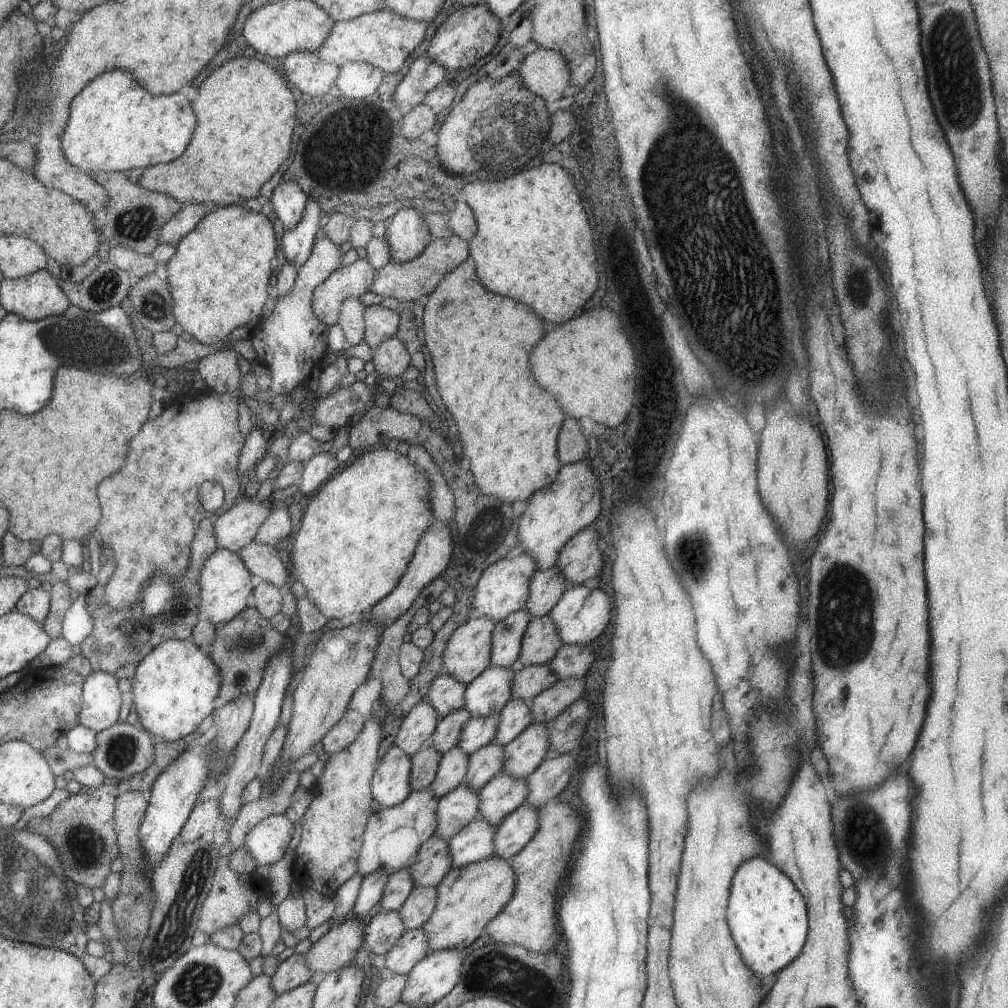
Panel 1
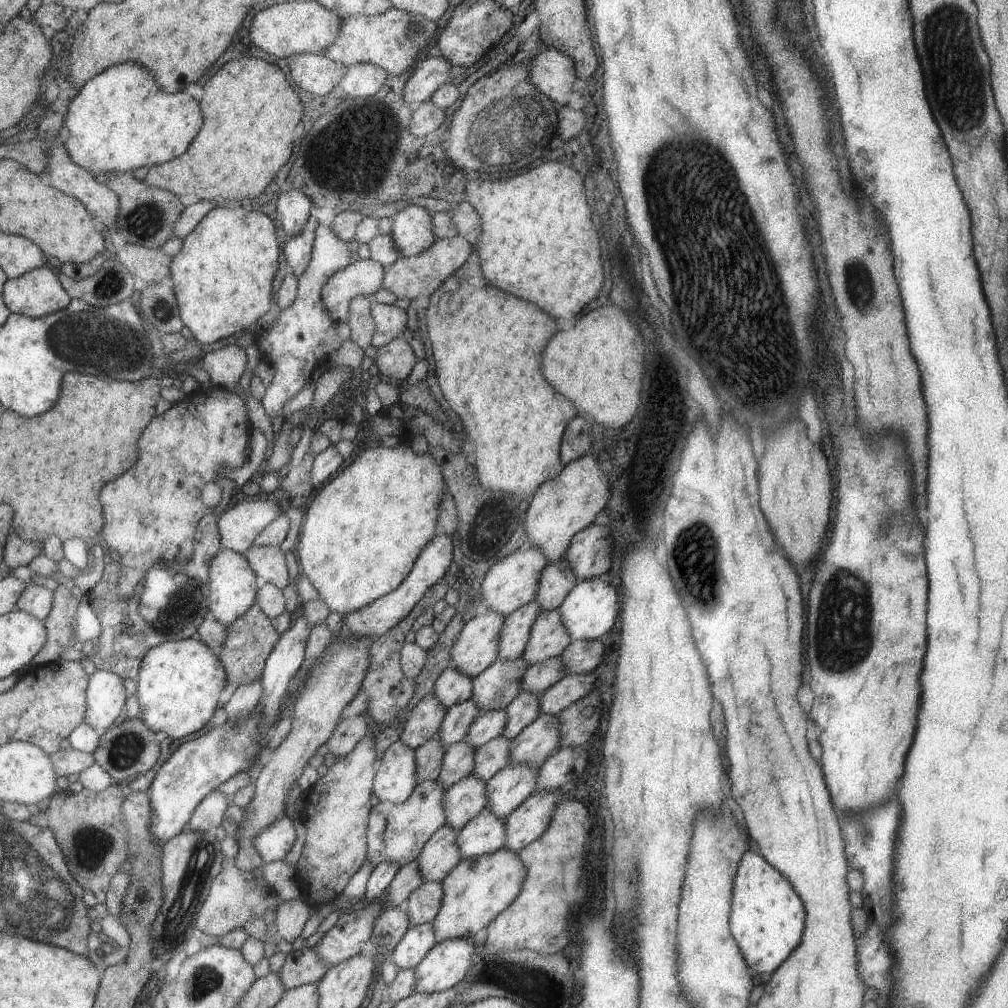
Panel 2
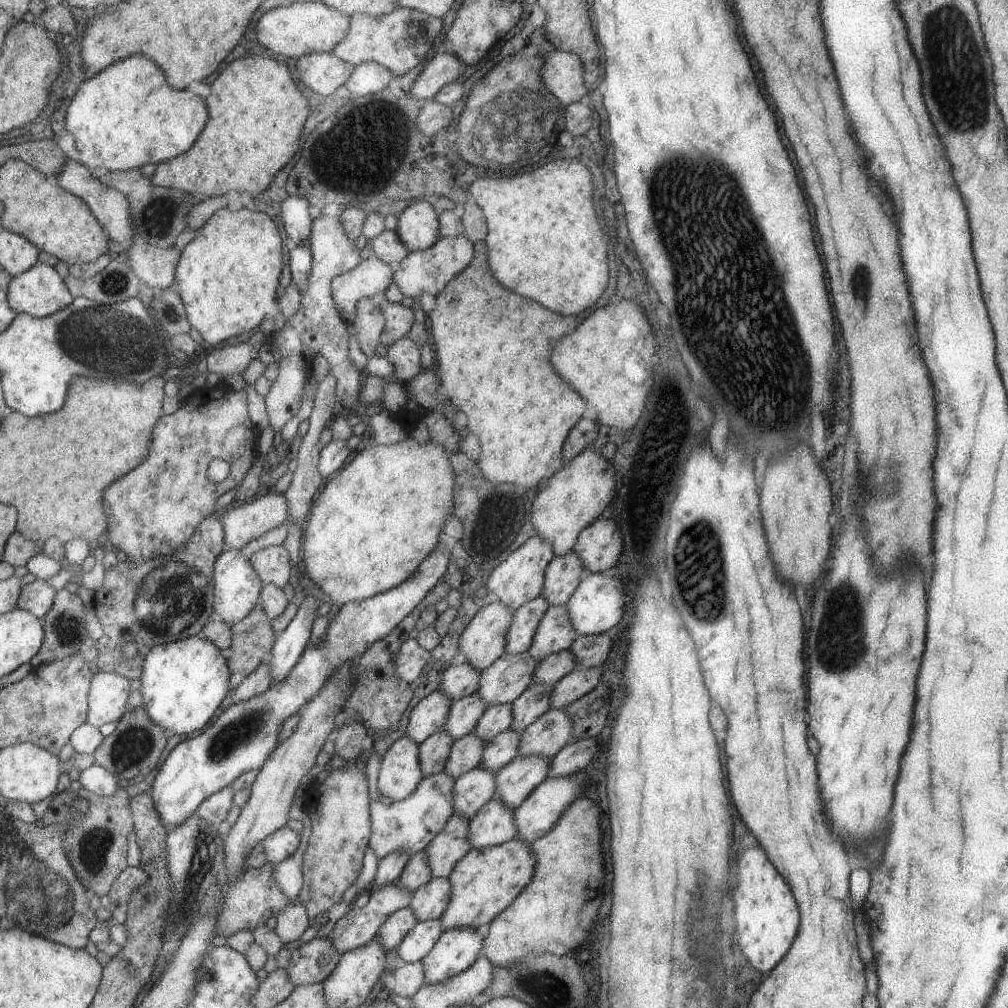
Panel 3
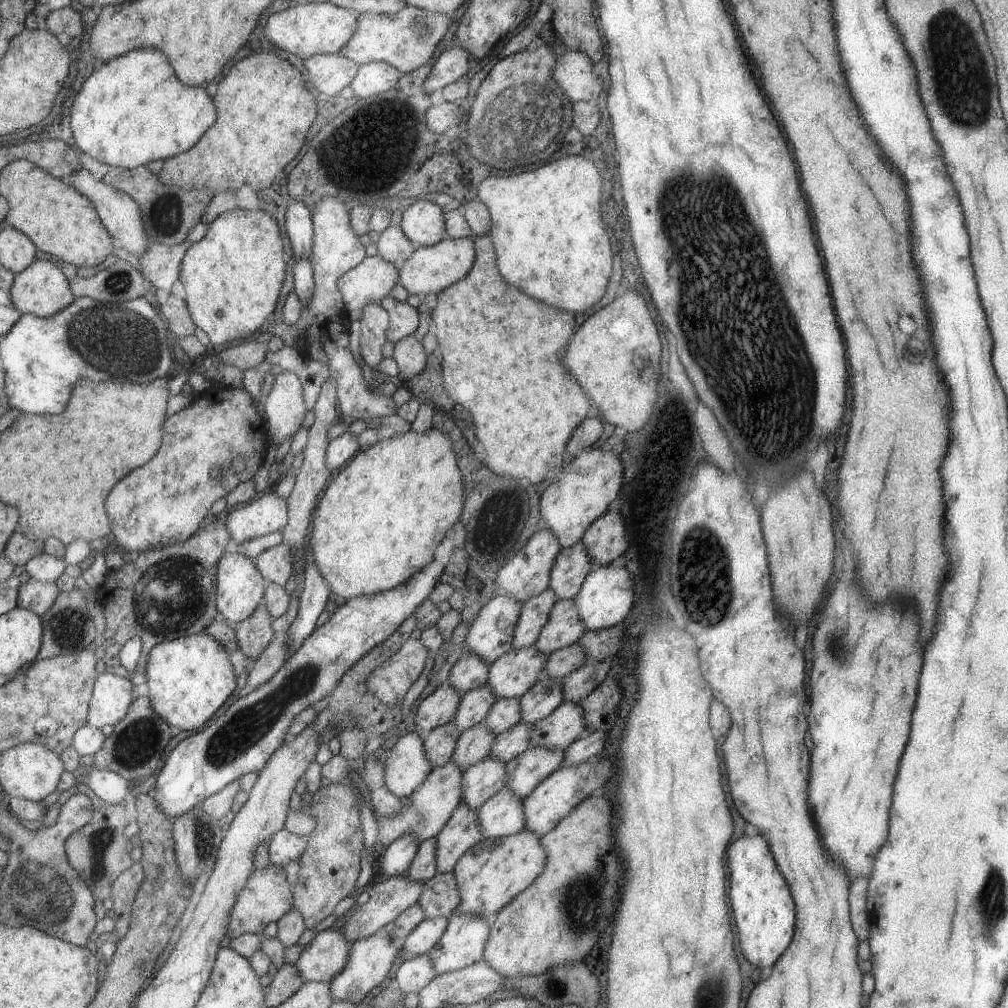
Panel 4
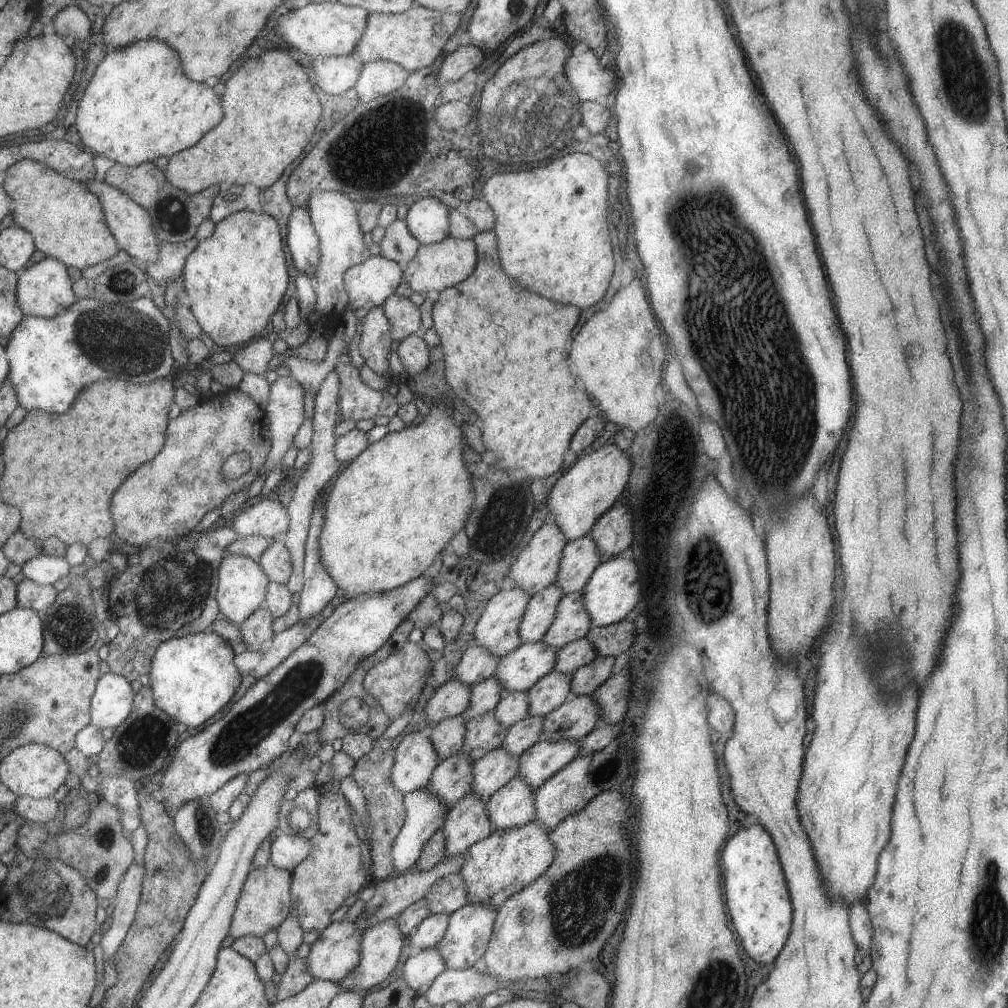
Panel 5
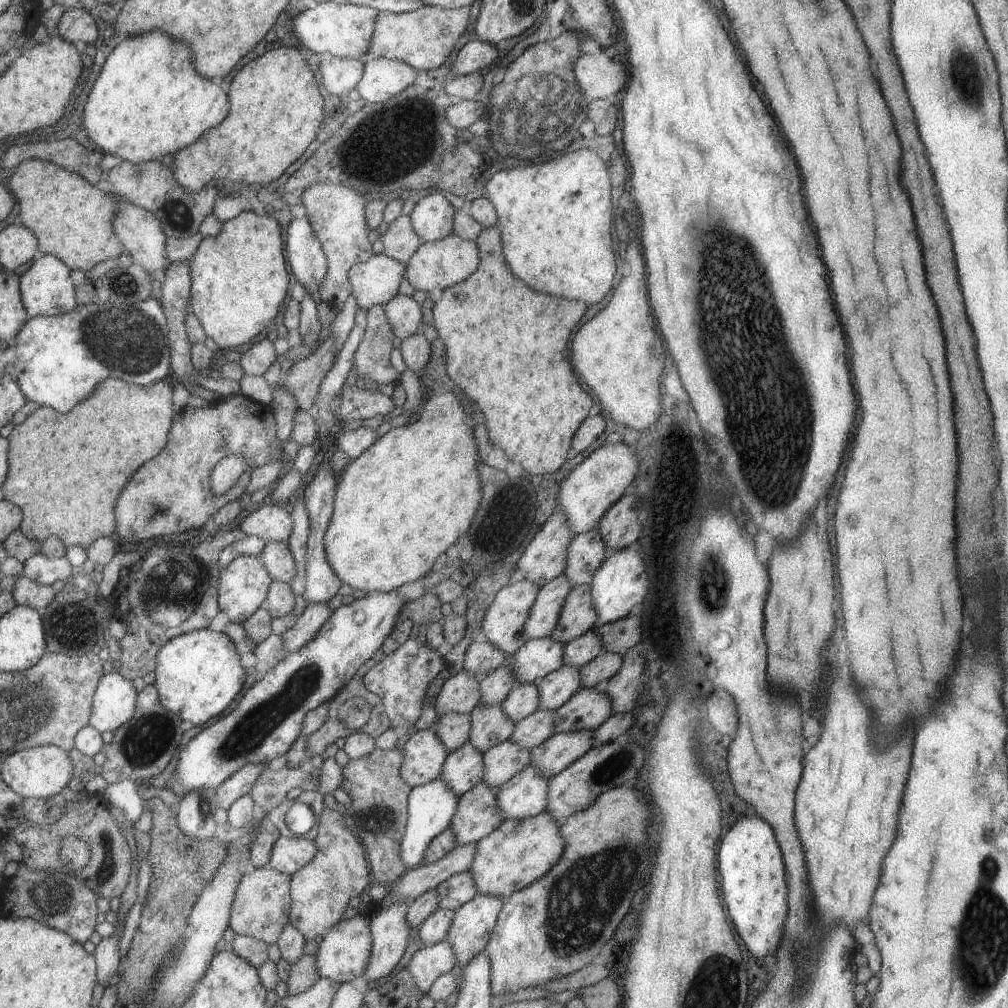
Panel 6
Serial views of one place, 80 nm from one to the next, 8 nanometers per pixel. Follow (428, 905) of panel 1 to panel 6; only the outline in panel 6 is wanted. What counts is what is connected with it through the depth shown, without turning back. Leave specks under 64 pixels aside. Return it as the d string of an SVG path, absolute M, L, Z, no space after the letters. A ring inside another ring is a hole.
M464 872L455 874L447 878L444 882L439 882L435 888L437 894L437 908L441 910L455 911L476 896L475 884L471 874Z

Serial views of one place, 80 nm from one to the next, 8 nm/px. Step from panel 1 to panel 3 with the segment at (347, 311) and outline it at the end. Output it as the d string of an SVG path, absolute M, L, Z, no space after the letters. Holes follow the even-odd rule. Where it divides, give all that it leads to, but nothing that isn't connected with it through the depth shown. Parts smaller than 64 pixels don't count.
M363 297L357 301L353 326L359 348L367 359L371 358L384 327L384 316L375 299Z

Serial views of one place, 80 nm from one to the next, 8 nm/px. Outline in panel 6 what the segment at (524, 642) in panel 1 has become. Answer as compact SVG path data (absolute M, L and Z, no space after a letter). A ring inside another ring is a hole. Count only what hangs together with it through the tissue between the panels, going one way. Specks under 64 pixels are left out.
M589 584L572 587L561 606L555 628L549 638L561 644L570 642L573 638L594 629L597 616L589 598Z

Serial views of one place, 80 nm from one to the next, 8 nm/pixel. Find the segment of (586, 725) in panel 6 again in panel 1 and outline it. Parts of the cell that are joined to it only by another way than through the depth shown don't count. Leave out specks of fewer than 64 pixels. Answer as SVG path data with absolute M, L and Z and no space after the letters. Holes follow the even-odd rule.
M533 721L525 727L525 730L521 731L521 734L518 734L513 740L504 744L503 771L514 777L525 778L541 764L541 761L549 753L546 724Z

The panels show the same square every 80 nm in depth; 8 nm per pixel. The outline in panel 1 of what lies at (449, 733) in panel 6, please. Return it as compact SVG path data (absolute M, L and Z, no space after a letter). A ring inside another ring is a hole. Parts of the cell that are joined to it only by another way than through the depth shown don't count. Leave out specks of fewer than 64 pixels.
M426 743L410 756L411 770L409 773L410 790L416 791L430 786L438 769L438 762L442 757L437 749Z

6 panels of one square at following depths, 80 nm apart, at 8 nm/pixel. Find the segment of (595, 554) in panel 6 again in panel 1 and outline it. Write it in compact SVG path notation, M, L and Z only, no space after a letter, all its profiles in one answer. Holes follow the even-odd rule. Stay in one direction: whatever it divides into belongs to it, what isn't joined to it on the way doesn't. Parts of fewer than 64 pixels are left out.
M555 565L548 569L537 569L528 584L525 608L532 617L547 615L567 586L566 578Z

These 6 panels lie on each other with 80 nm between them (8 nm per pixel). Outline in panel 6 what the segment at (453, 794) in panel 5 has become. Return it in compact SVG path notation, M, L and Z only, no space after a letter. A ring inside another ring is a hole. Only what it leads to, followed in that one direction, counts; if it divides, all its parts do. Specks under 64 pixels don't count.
M466 741L461 748L448 753L443 760L439 778L453 790L455 796L461 796L481 781L481 756L481 752L477 752Z

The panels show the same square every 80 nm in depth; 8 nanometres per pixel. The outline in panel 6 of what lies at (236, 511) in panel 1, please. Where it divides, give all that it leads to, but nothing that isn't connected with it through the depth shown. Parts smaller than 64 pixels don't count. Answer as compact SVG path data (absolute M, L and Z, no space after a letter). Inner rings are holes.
M263 504L245 516L238 525L245 535L256 535L267 541L287 541L293 524L291 516L282 504Z

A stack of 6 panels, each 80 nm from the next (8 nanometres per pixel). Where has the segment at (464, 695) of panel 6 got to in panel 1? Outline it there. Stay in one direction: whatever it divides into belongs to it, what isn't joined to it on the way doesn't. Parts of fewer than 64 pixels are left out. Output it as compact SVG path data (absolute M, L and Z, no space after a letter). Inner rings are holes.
M426 698L421 699L401 721L394 744L411 756L429 742L439 716Z

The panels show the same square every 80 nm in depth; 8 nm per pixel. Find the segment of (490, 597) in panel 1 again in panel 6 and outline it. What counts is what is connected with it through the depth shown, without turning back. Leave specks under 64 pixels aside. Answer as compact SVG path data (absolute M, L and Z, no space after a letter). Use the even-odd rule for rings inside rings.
M556 509L535 532L517 560L516 570L523 573L523 580L529 580L537 588L541 588L564 573L567 546L572 537L565 514L561 514L561 511Z

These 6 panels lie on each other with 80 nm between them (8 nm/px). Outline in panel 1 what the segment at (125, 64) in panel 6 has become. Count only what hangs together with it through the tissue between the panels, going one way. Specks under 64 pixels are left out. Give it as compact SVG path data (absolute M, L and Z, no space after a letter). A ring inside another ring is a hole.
M109 70L93 78L71 100L68 119L60 136L60 145L69 164L86 173L147 168L170 163L191 140L195 130L191 102L178 94L151 96L127 70Z

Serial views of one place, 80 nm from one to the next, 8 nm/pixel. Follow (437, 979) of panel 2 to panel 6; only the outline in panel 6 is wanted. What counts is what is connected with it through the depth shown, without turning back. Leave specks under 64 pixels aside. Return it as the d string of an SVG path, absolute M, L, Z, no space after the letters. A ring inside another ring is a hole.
M476 894L454 911L446 941L462 968L477 952L484 950L502 907L503 901L497 896Z

